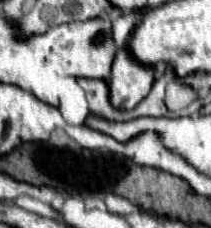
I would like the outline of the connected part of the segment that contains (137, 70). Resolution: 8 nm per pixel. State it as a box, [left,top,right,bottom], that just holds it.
[108,44,156,110]

